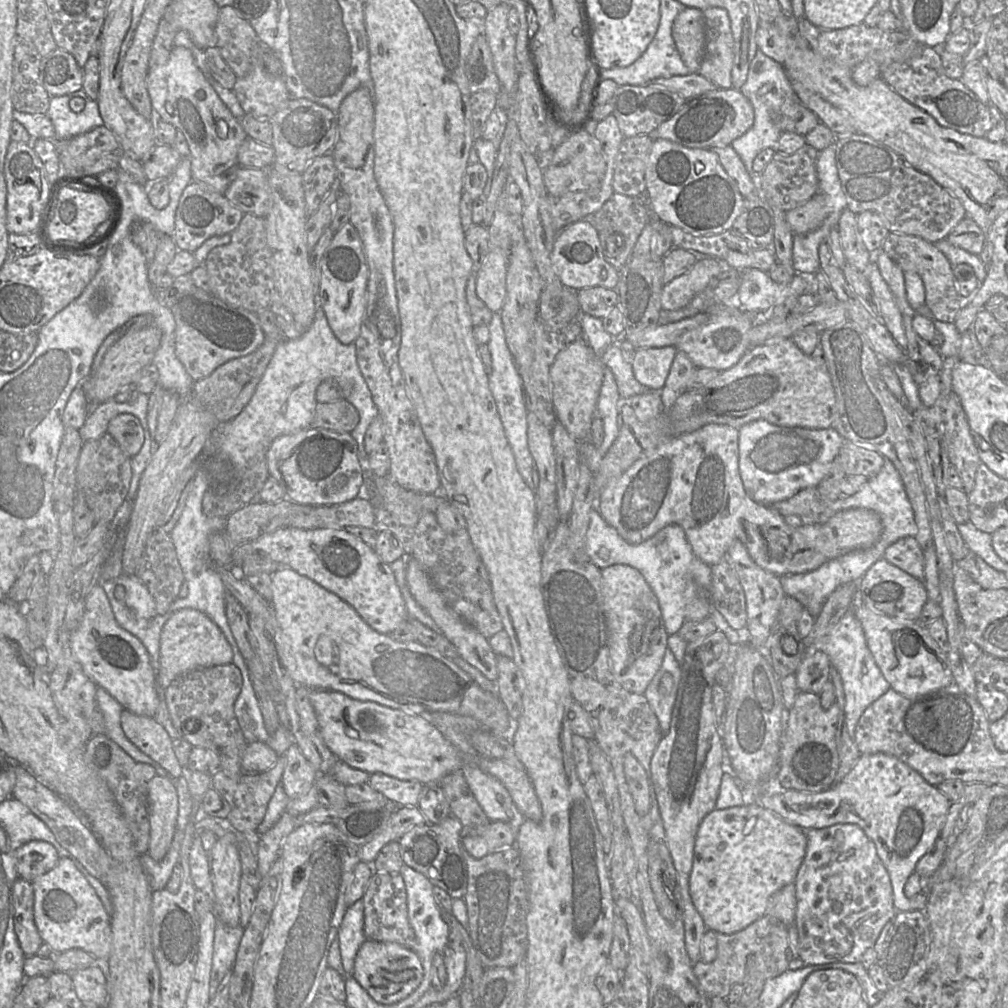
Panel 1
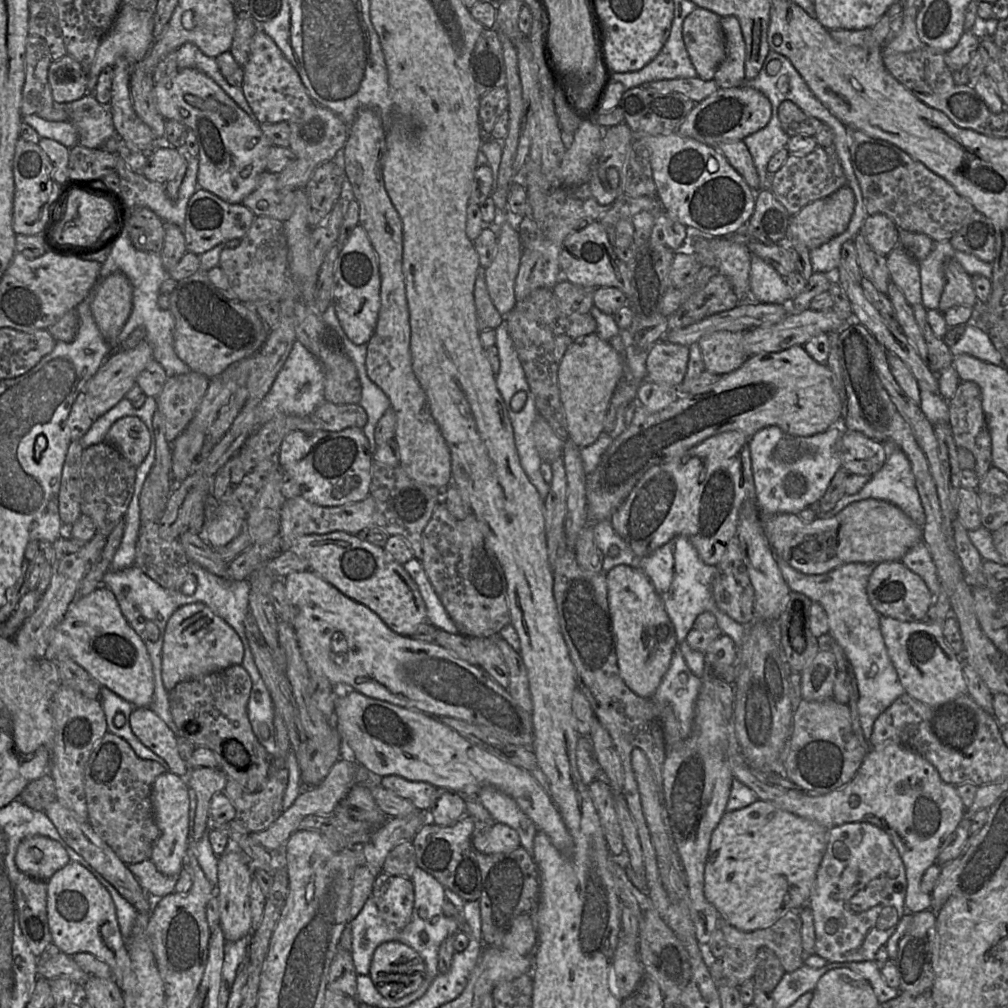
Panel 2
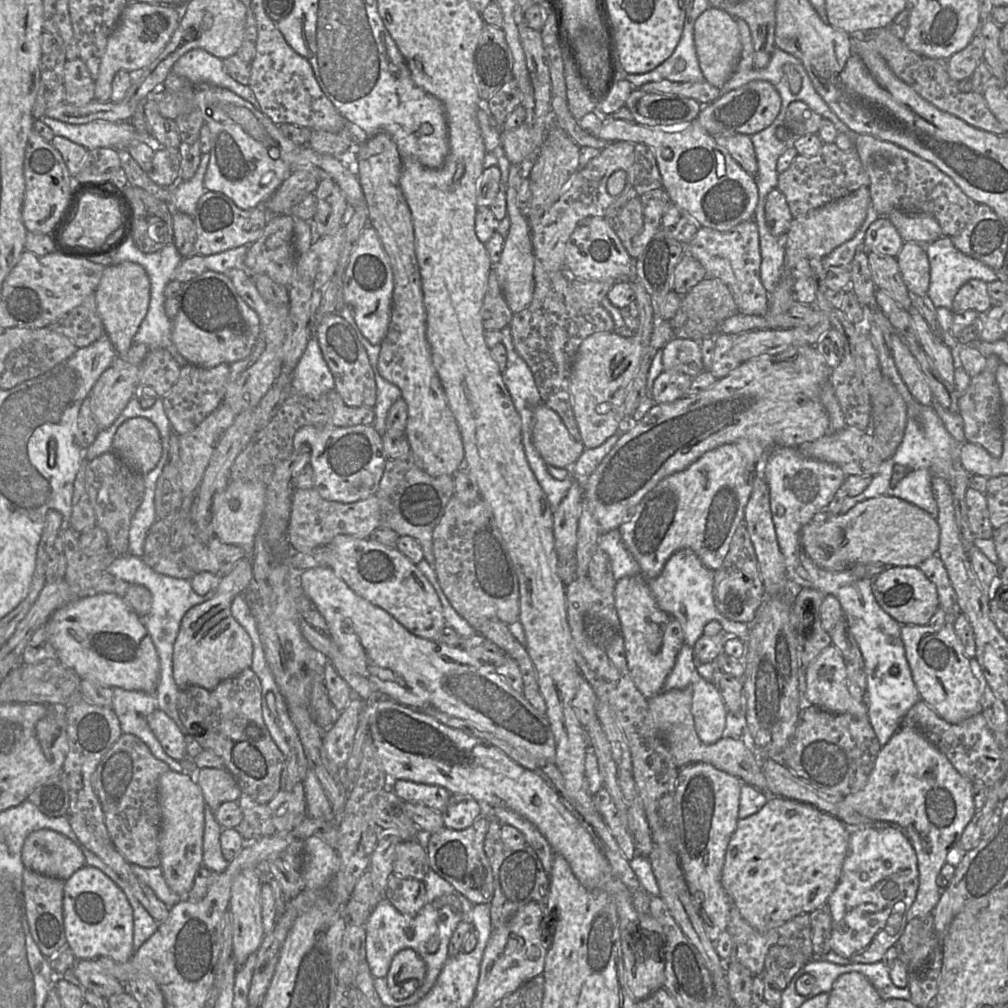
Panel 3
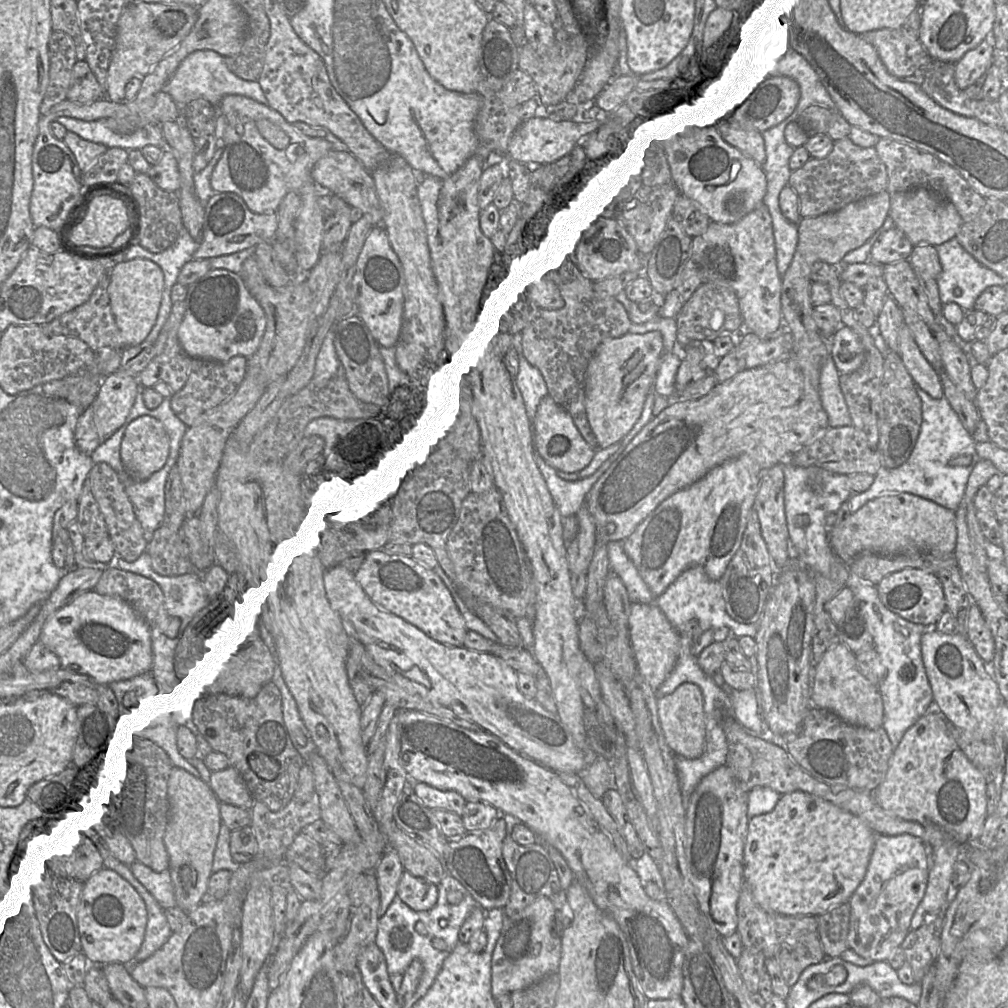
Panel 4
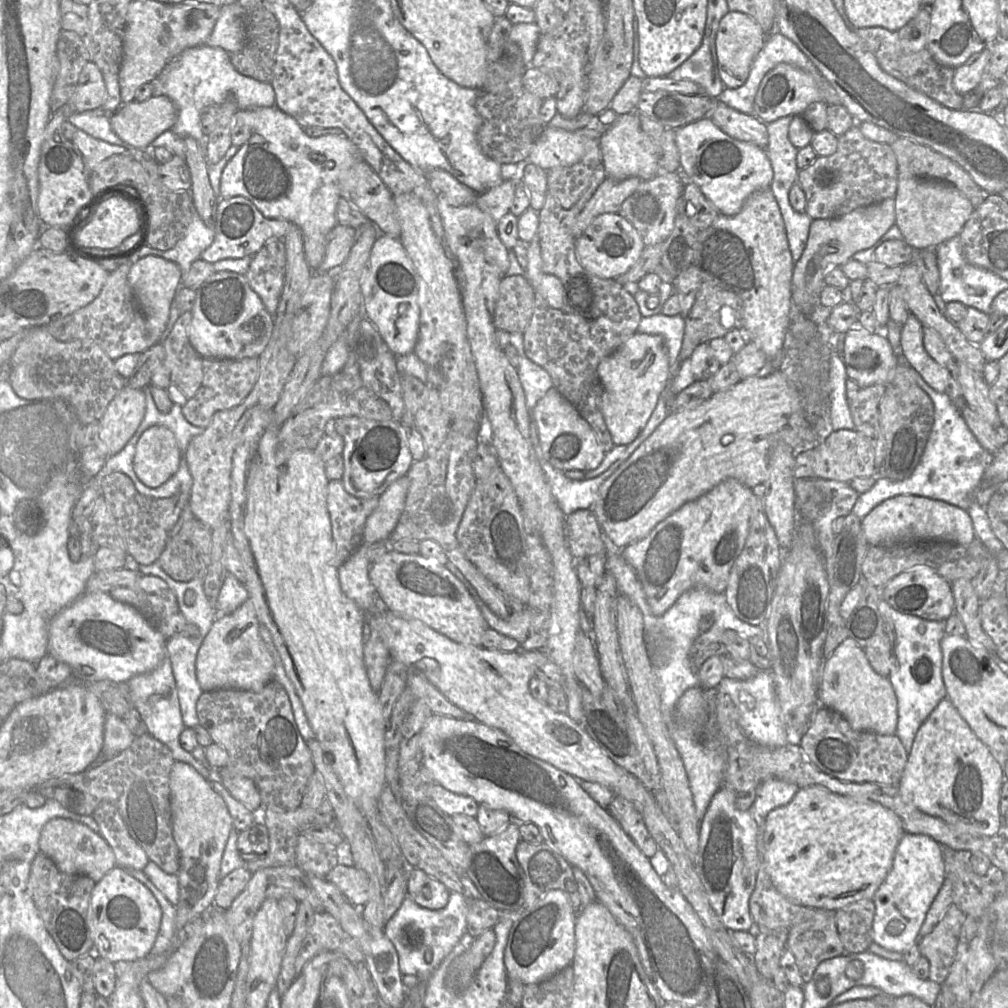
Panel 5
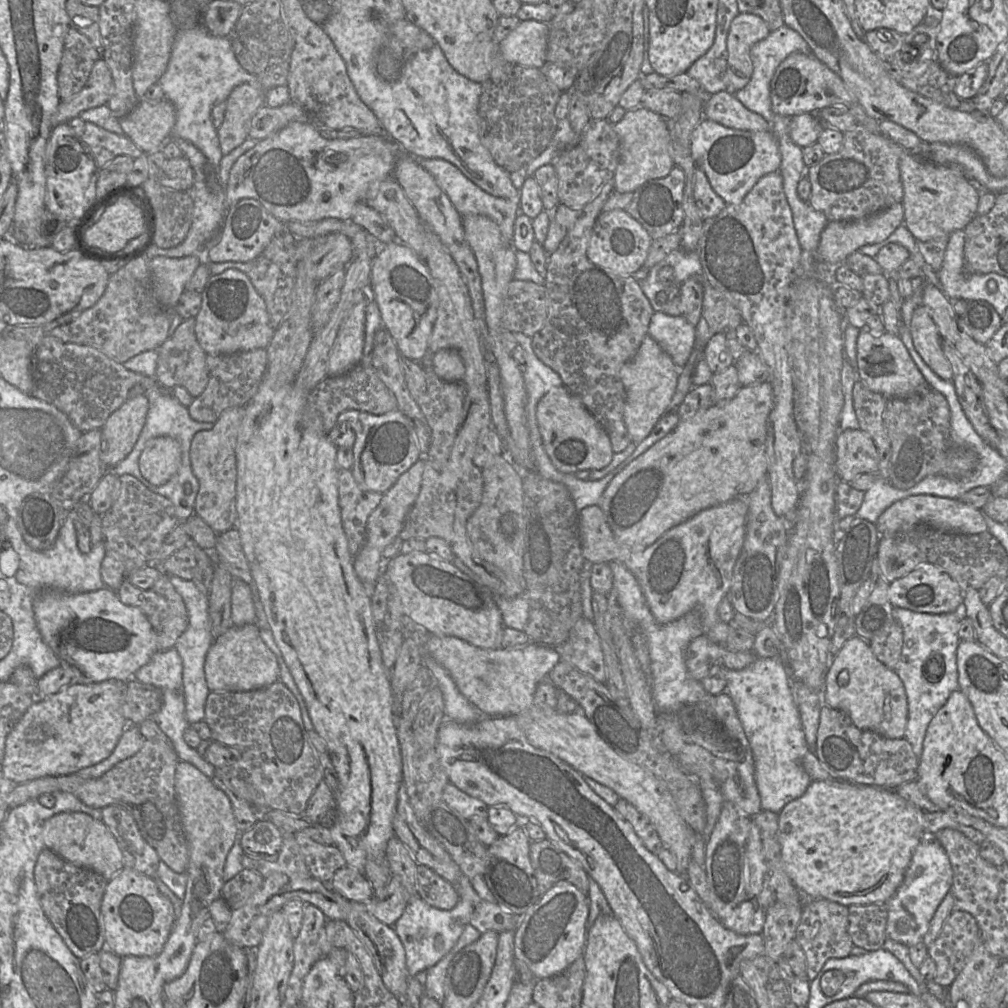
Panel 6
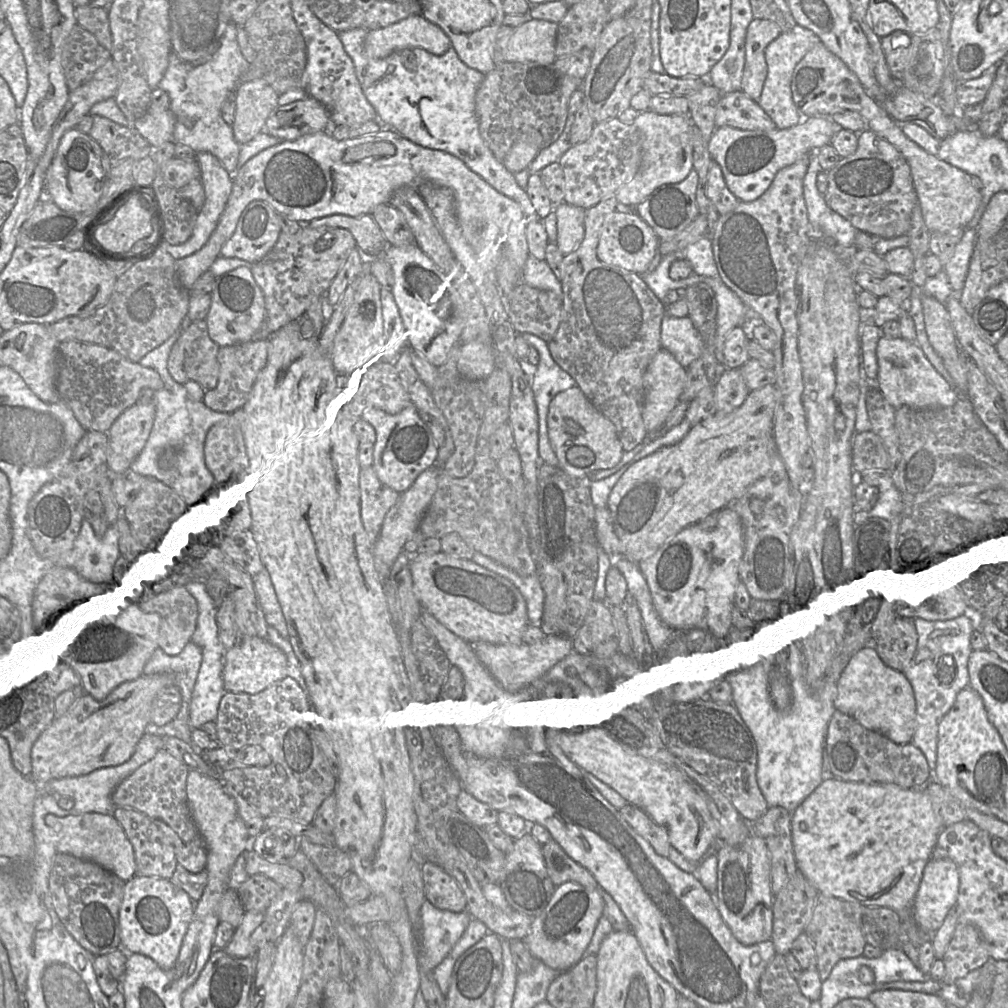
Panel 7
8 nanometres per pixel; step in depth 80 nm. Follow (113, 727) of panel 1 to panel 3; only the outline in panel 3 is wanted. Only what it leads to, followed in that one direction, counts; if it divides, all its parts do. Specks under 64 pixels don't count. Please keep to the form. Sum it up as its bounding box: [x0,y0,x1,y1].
[112,688,184,772]

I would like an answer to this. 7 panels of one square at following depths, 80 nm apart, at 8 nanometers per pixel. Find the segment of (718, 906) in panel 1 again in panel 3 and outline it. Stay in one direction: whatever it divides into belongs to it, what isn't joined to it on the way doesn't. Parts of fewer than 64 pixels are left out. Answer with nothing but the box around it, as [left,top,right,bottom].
[721,796,849,932]

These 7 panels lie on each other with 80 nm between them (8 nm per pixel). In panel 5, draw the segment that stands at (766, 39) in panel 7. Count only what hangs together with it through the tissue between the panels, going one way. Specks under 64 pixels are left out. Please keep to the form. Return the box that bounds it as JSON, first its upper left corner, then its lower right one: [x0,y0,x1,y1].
[715,11,768,89]

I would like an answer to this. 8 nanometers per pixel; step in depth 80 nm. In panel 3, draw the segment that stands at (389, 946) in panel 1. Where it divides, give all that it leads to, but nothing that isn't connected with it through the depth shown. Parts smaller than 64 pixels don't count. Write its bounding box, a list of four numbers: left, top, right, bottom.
[385,950,426,1000]

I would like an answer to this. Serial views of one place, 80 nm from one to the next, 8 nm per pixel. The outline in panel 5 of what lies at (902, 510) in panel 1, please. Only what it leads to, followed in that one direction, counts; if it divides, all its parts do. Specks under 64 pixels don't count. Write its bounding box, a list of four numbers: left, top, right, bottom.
[852,372,994,519]

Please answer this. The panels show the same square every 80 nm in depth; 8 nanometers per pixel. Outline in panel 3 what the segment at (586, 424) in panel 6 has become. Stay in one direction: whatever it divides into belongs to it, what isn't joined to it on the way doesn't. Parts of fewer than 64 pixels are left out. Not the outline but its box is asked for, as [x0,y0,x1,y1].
[532,402,586,469]

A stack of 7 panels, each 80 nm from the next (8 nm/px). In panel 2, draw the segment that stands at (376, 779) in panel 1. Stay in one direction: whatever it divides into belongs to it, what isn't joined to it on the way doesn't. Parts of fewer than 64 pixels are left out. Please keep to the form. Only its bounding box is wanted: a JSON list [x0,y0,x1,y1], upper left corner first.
[380,775,444,812]

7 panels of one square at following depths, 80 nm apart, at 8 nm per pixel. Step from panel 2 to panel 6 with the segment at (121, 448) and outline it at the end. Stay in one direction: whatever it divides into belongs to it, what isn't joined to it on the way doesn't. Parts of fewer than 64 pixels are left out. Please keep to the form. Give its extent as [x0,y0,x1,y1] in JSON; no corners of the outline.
[139,436,181,486]

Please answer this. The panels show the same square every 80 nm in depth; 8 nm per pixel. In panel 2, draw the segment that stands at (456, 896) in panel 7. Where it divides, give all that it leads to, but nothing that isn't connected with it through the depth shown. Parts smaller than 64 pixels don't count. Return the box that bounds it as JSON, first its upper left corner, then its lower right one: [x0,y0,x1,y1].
[371,873,414,929]

